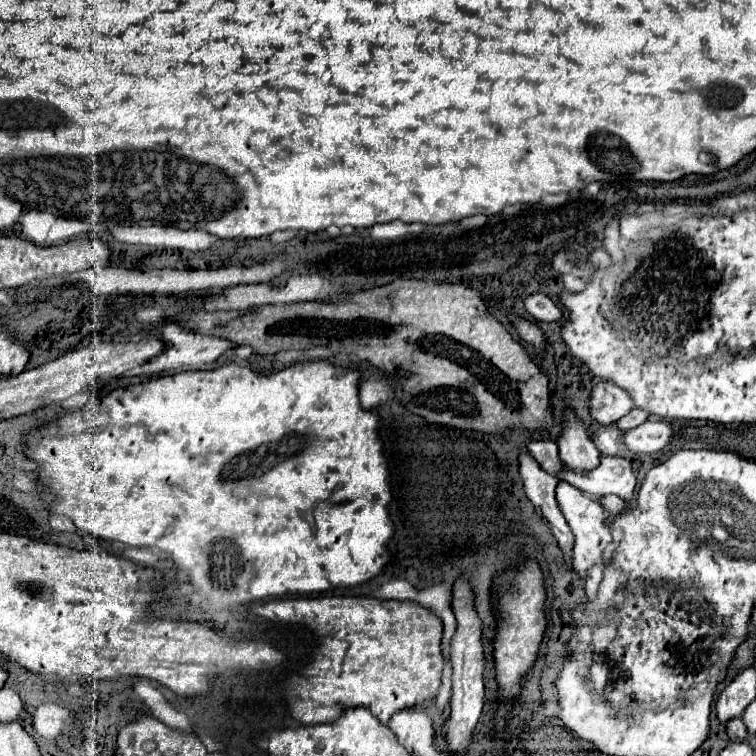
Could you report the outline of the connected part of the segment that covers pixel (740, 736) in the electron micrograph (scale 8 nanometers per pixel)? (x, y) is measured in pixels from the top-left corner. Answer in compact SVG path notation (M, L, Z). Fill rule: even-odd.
M740 718L730 720L726 724L726 730L728 730L728 736L730 736L732 742L744 742L748 738L748 730L744 728L744 722Z

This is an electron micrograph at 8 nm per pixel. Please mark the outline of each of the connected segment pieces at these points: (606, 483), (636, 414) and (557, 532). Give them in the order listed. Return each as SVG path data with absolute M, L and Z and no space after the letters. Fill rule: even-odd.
M600 456L600 464L586 474L572 472L568 466L564 466L562 472L558 472L560 480L564 478L590 498L598 500L606 494L616 494L622 500L630 500L632 492L636 488L636 476L632 472L632 466L624 458L610 458Z
M632 408L630 412L628 412L628 416L624 416L624 418L620 418L618 422L616 422L616 426L620 428L620 430L630 430L630 428L636 428L636 426L640 426L642 422L646 422L648 420L648 412L646 410L640 410L640 408Z
M526 448L520 450L518 462L520 462L520 476L522 476L522 482L524 482L524 492L526 492L528 500L534 504L536 510L540 510L544 522L548 524L550 532L554 534L558 546L564 552L566 564L572 566L570 564L572 530L568 528L568 524L566 524L566 520L564 520L564 516L562 516L562 512L558 508L556 496L554 496L558 478L544 472L540 468L540 464L536 464L536 460L532 460L532 456L530 456L530 452Z

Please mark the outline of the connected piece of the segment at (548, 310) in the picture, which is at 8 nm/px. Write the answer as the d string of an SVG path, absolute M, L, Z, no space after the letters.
M534 292L524 298L524 308L534 320L544 320L544 322L558 322L562 320L562 310L558 304L554 304L546 294Z

